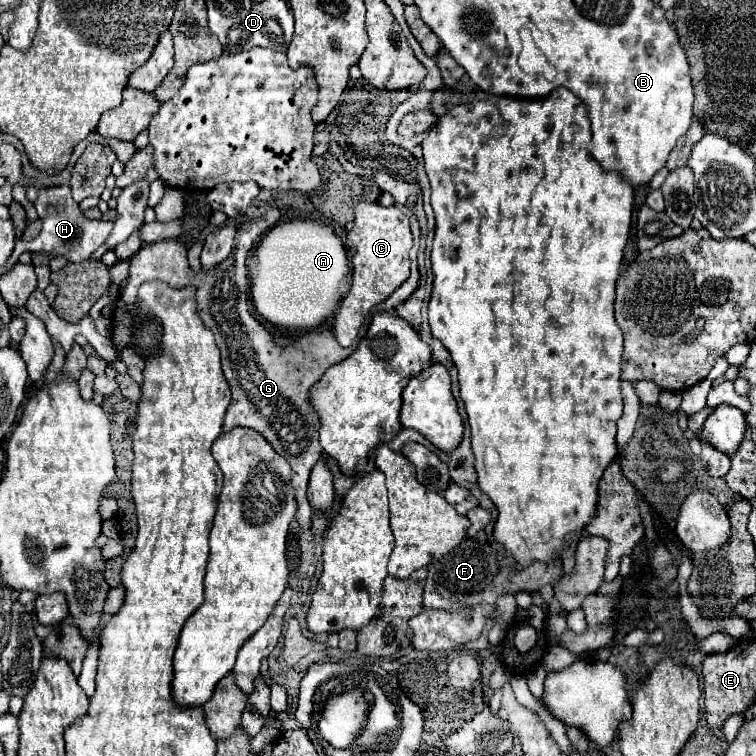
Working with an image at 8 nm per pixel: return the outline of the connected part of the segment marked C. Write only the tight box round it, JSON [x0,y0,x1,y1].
[335,201,411,347]

